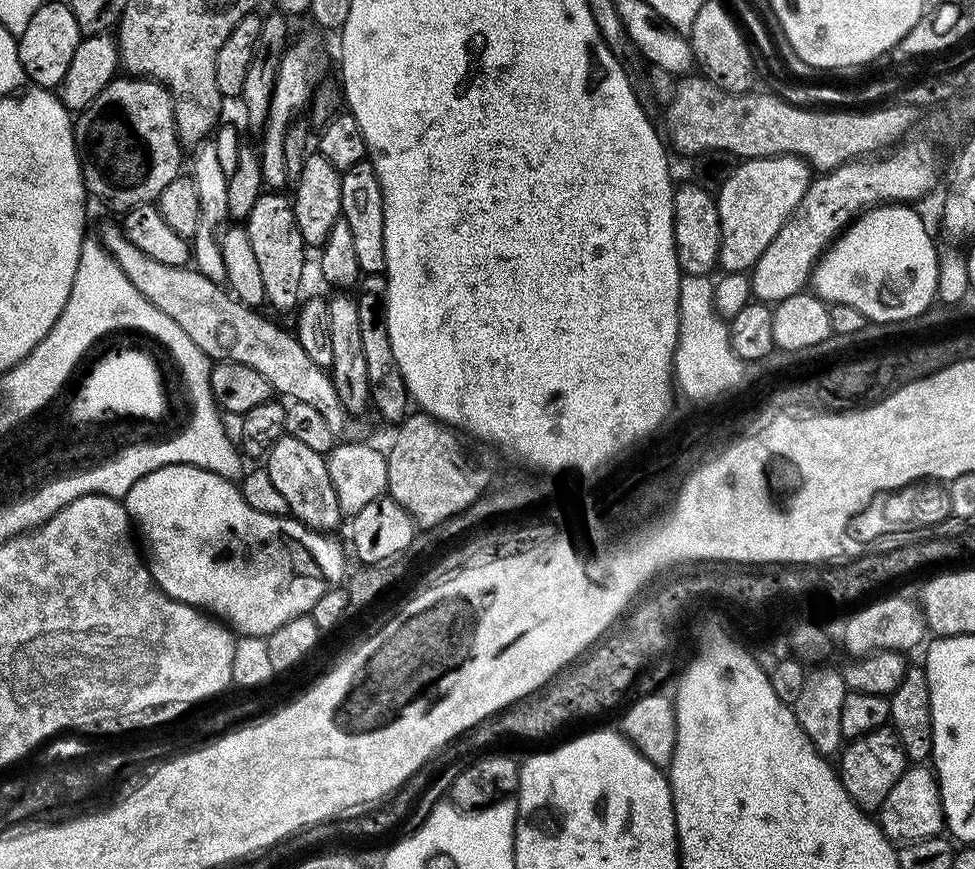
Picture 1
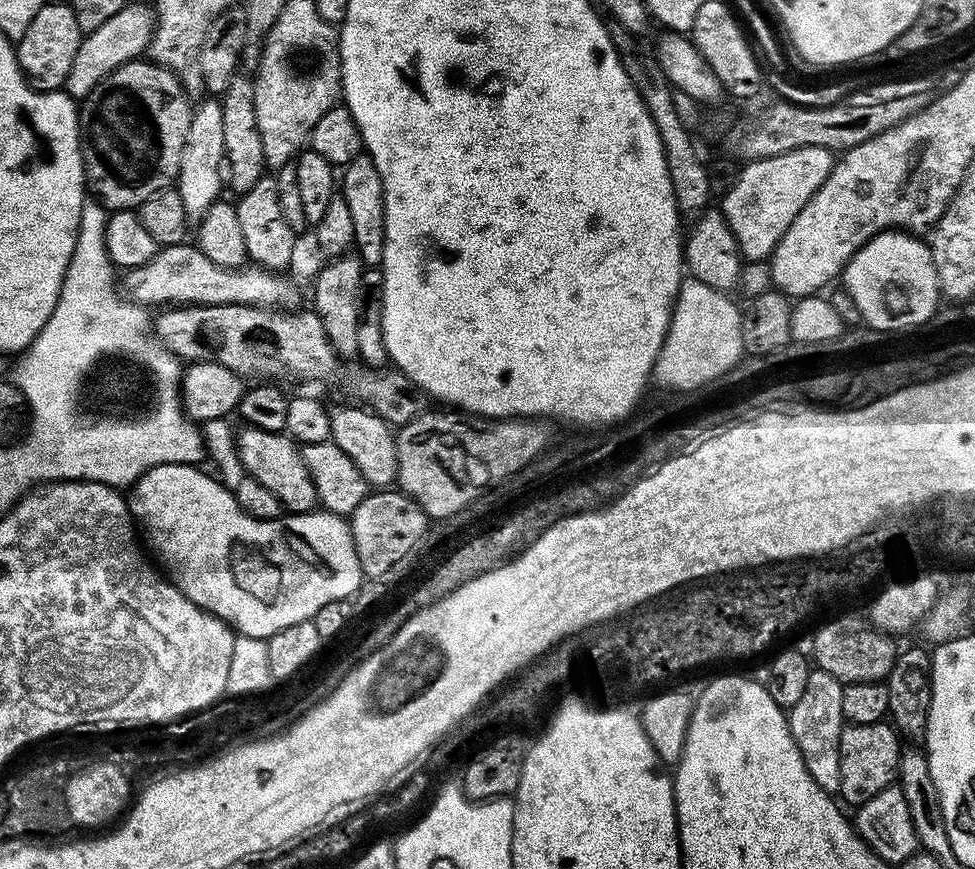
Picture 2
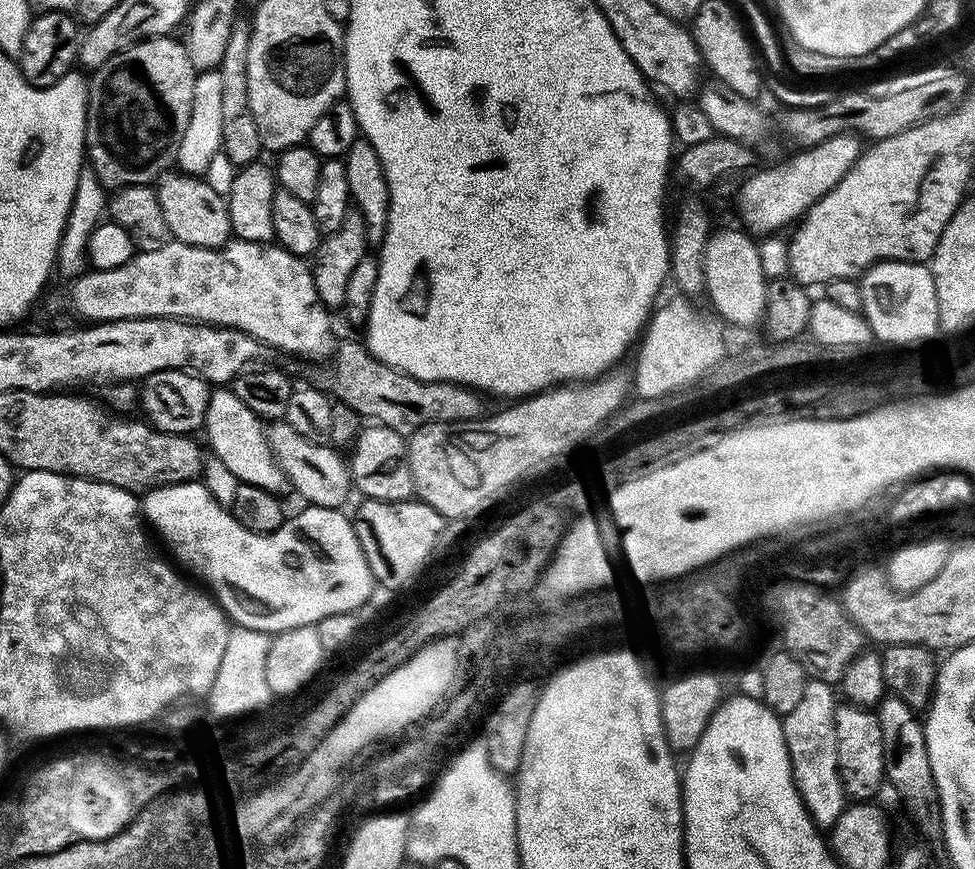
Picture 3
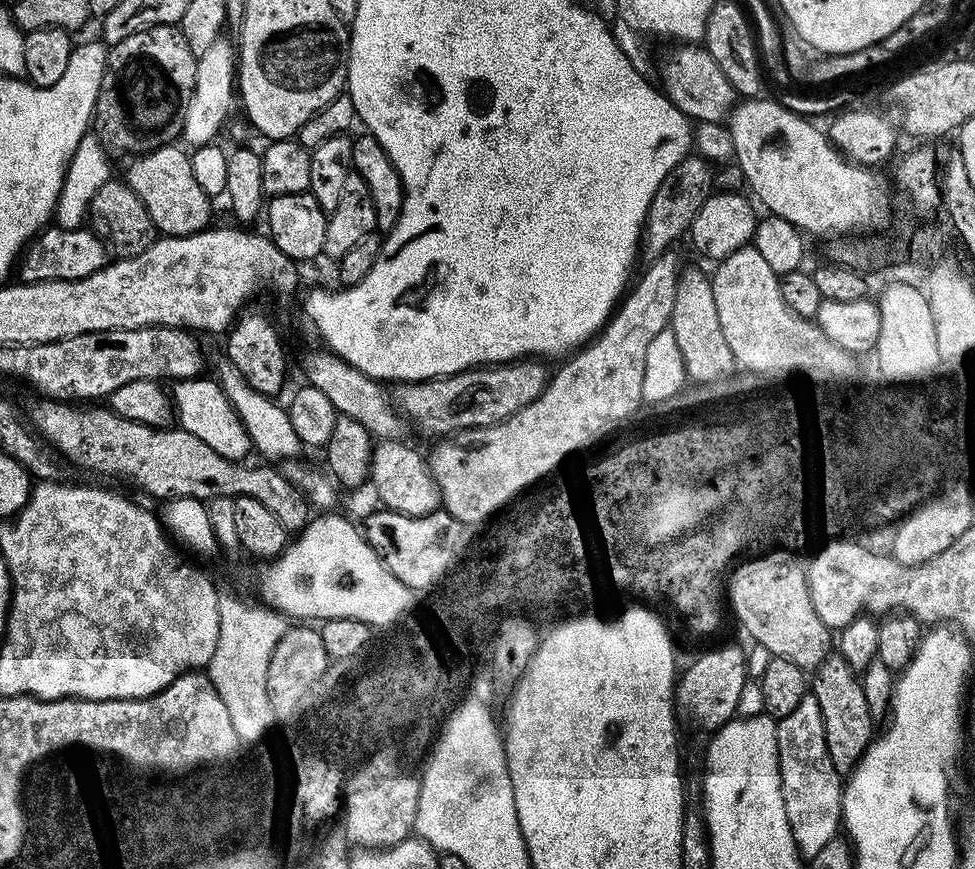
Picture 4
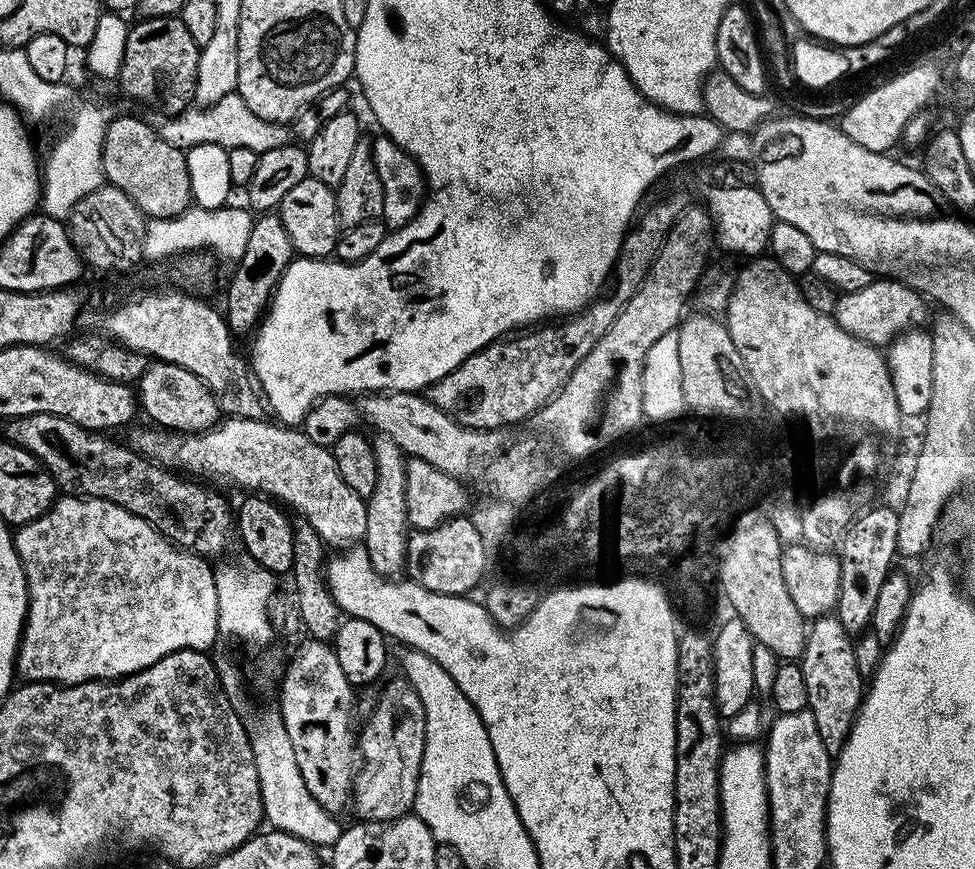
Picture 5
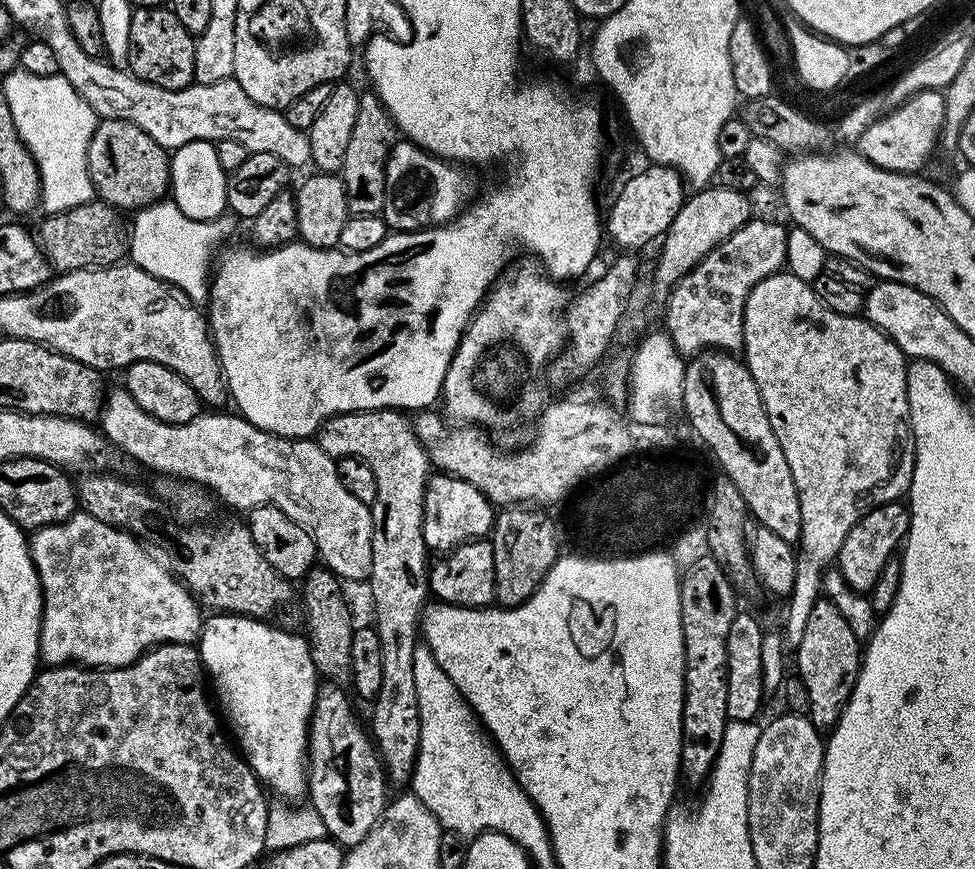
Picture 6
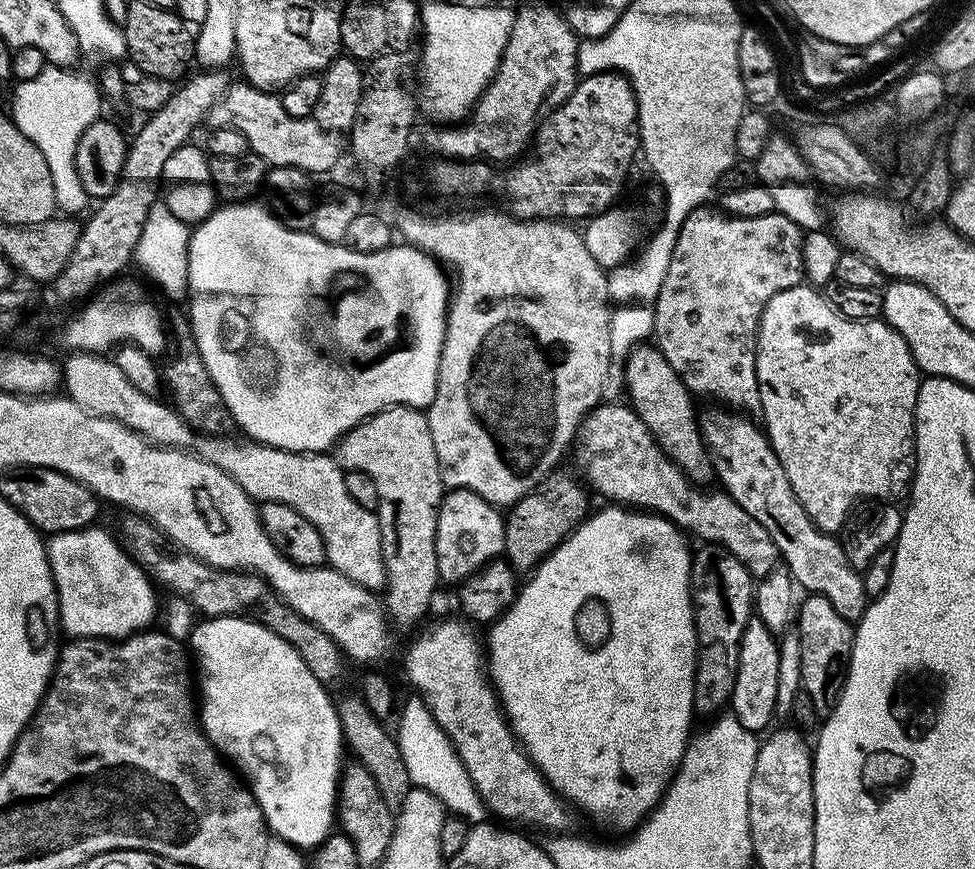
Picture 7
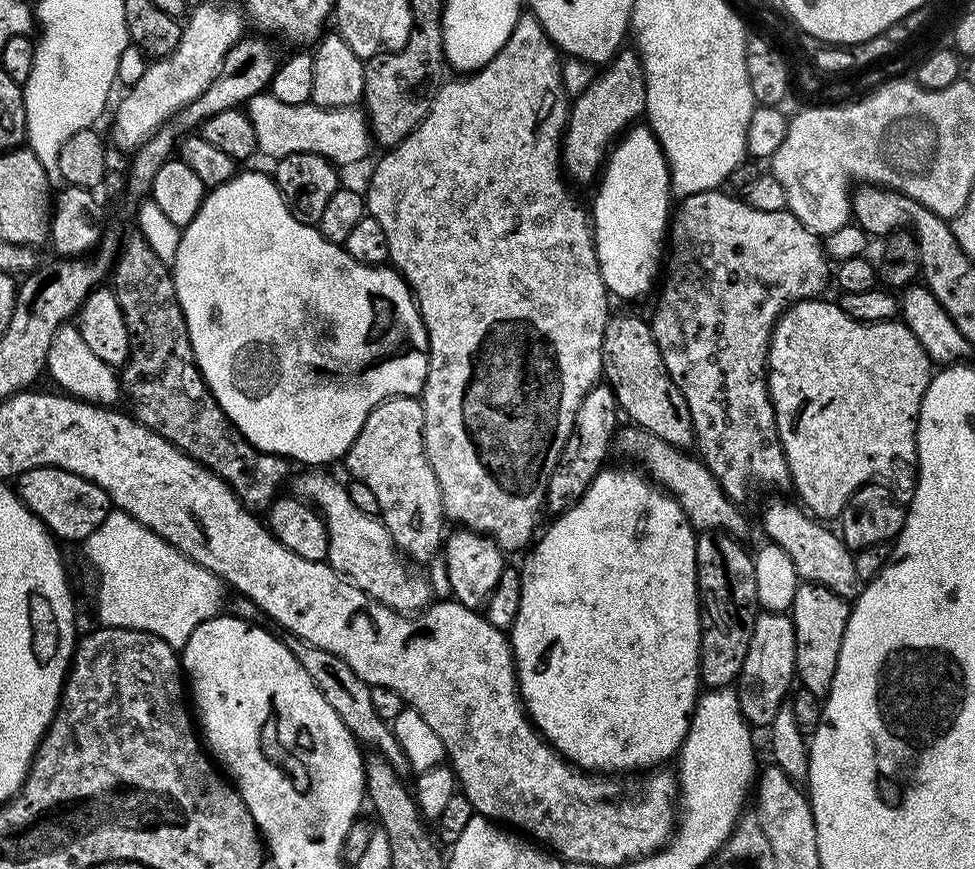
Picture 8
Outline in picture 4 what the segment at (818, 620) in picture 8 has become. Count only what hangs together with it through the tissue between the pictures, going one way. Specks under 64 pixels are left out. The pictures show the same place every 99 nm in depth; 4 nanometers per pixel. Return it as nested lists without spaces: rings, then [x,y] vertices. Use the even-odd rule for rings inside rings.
[[[830,654],[816,667],[810,680],[810,694],[818,698],[818,710],[822,710],[822,726],[826,726],[826,750],[830,750],[830,762],[834,762],[834,770],[838,770],[841,777],[847,778],[873,742],[873,724],[861,677],[853,672],[843,655],[836,655]]]

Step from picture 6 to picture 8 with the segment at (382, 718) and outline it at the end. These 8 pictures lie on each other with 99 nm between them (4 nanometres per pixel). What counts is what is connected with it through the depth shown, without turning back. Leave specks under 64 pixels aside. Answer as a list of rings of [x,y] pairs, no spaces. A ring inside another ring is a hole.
[[[391,396],[370,410],[342,464],[348,467],[352,480],[370,486],[378,498],[379,519],[388,528],[397,549],[409,561],[428,560],[441,551],[446,536],[444,503],[438,478],[426,458],[424,405],[417,397]]]

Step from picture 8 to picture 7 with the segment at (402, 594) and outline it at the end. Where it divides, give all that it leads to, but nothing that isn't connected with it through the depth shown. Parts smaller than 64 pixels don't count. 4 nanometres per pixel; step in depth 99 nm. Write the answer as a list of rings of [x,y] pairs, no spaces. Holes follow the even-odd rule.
[[[212,434],[200,438],[194,445],[203,460],[218,466],[246,494],[256,502],[282,502],[294,506],[318,534],[326,546],[327,563],[338,569],[346,578],[363,588],[380,590],[384,583],[384,559],[382,558],[382,534],[375,512],[366,510],[350,498],[344,481],[345,471],[336,465],[331,455],[323,452],[287,452],[257,444],[251,438],[231,440],[228,434]]]

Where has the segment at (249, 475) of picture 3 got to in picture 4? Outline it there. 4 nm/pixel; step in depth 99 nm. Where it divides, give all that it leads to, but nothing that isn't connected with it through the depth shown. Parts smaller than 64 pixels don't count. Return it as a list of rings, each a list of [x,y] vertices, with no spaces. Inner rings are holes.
[[[178,380],[171,385],[170,395],[174,405],[174,416],[179,427],[185,428],[190,434],[202,438],[206,446],[218,450],[222,458],[243,461],[247,452],[253,451],[252,440],[246,434],[242,422],[236,411],[230,406],[230,400],[222,390],[222,386],[215,380]]]

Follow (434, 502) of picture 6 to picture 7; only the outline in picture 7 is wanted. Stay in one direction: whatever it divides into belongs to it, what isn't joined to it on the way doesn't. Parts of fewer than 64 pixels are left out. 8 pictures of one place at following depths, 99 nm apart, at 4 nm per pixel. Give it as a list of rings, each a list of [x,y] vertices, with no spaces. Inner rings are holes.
[[[453,488],[451,490],[445,491],[444,498],[440,502],[440,509],[436,511],[436,533],[434,534],[434,554],[438,558],[438,574],[440,575],[441,581],[446,585],[453,584],[453,586],[459,586],[464,583],[464,581],[470,579],[476,572],[480,571],[485,564],[490,560],[495,560],[504,551],[504,516],[502,515],[501,509],[492,505],[484,498],[478,494],[474,494],[470,490],[465,488]]]

